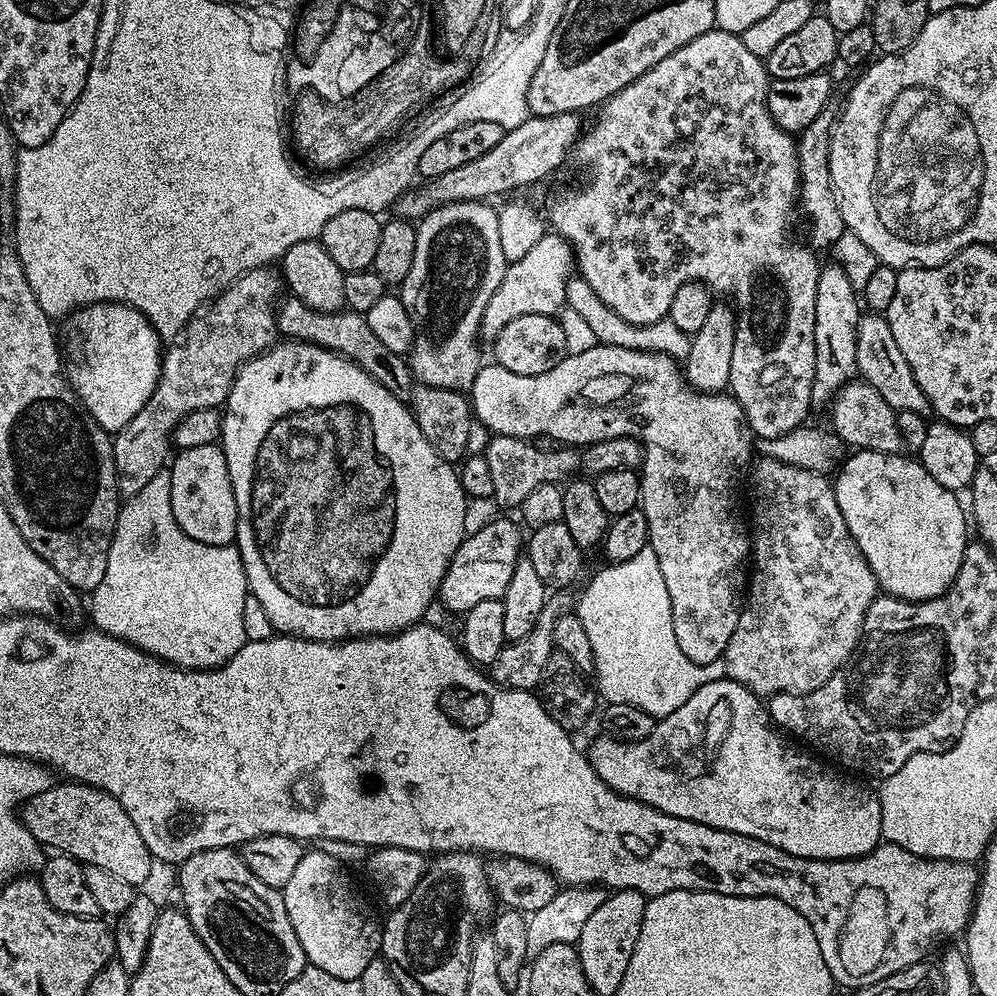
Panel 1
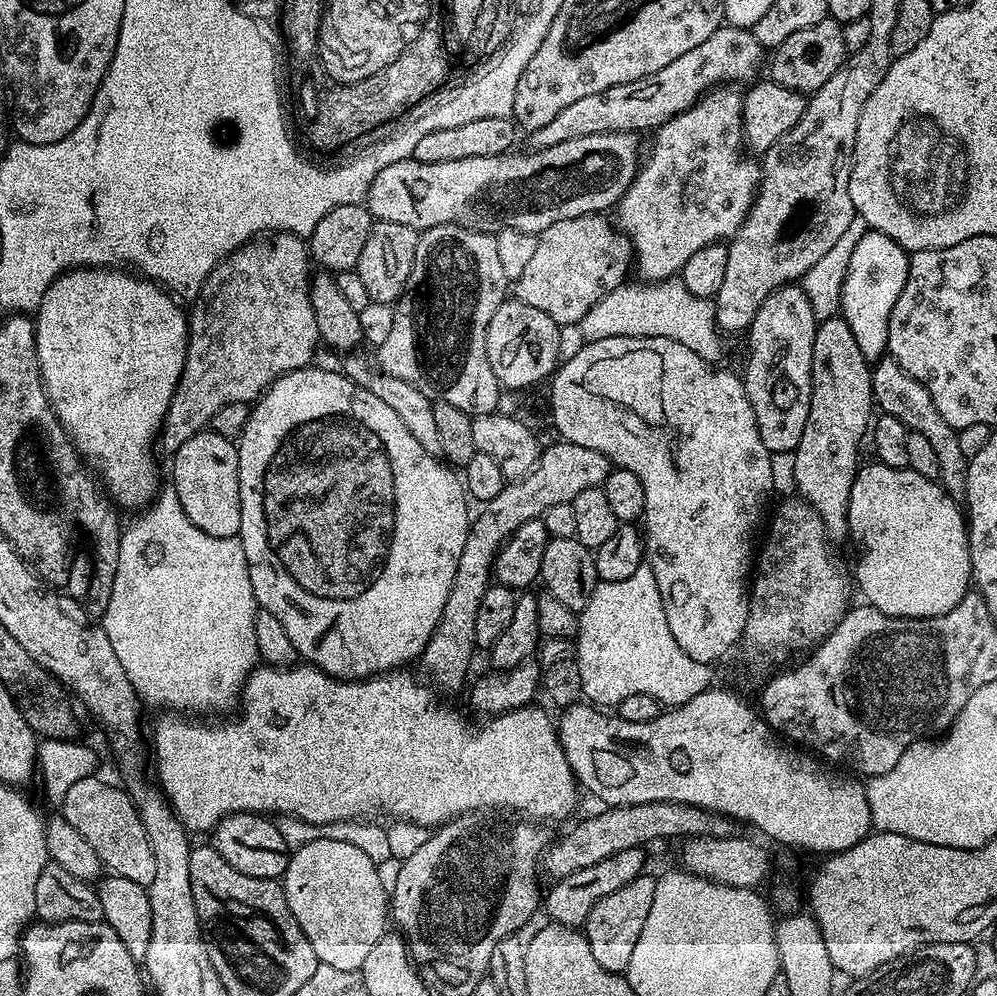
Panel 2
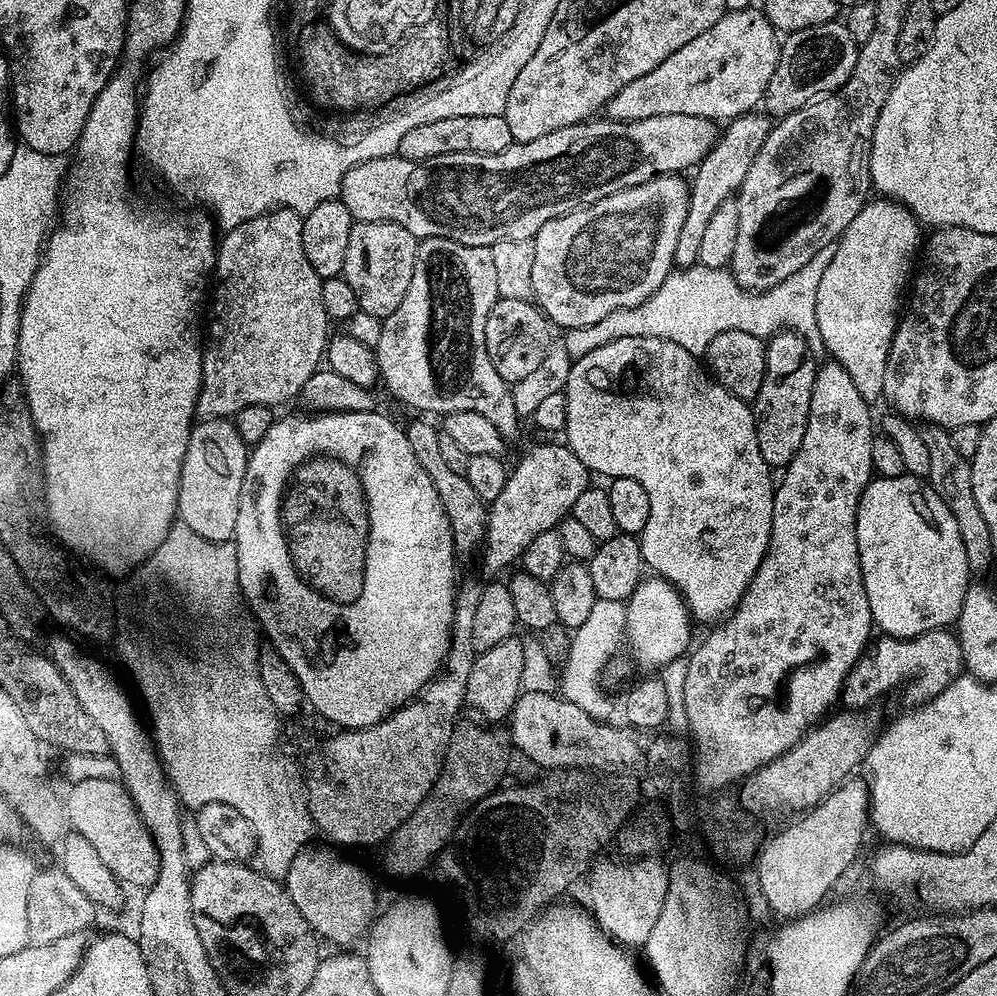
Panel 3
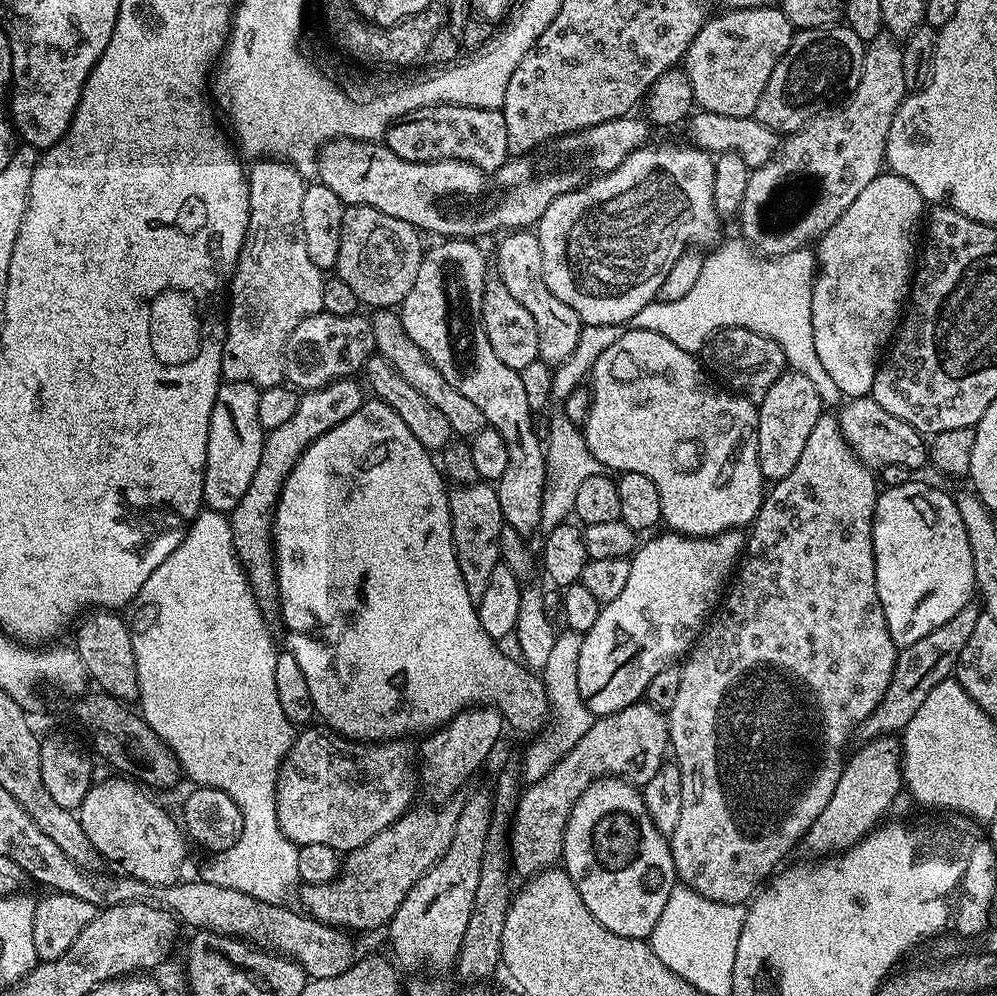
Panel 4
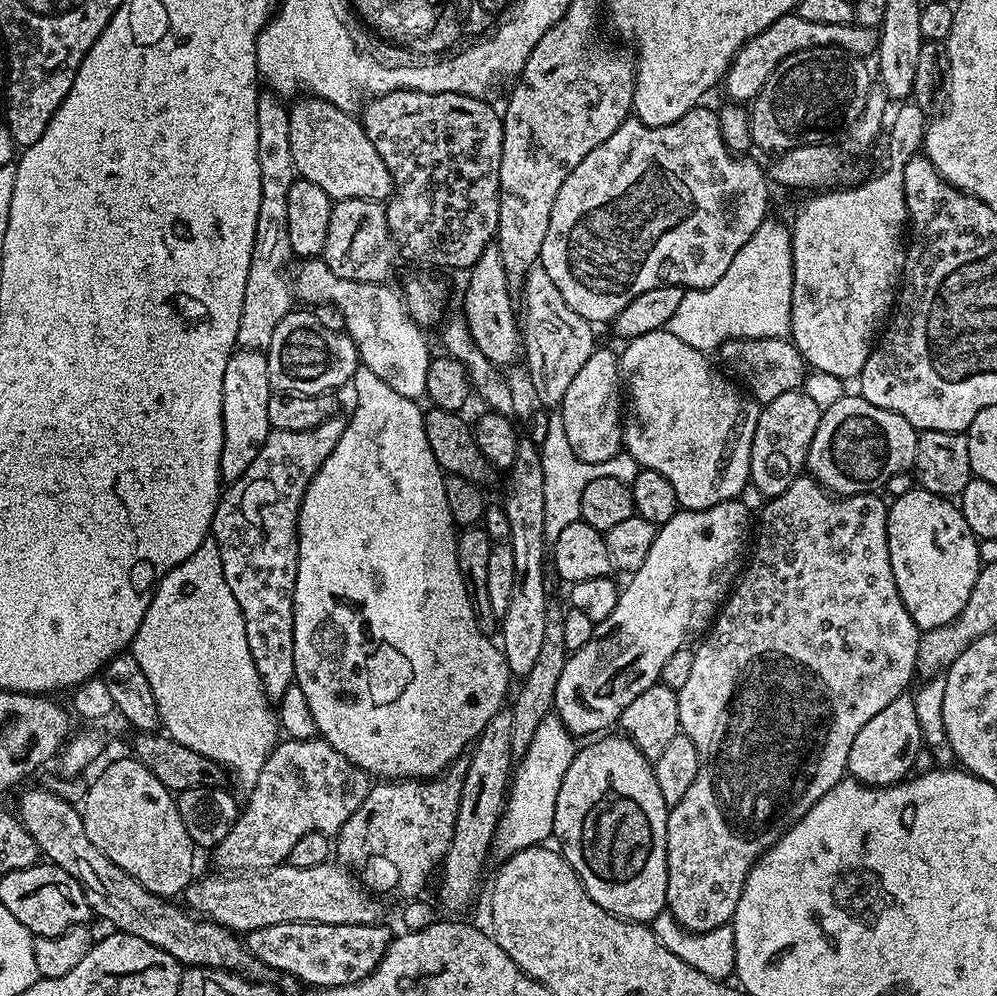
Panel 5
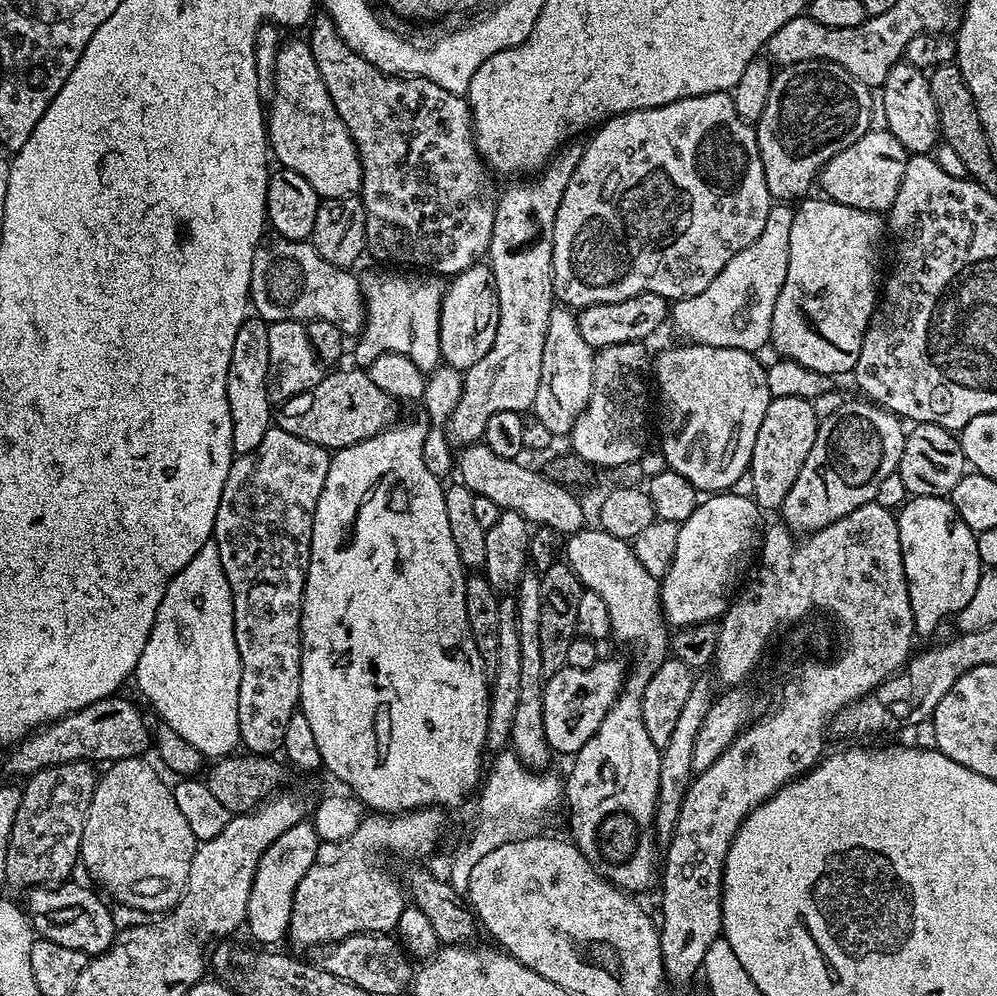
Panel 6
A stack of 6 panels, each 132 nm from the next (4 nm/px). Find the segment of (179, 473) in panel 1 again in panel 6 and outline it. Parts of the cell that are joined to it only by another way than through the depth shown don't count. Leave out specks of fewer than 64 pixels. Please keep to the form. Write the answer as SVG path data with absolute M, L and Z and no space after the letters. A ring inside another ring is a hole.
M256 314L249 315L247 320L238 326L238 335L234 338L234 351L230 354L230 370L226 378L226 398L230 402L230 422L232 423L232 450L236 456L246 454L262 442L264 435L274 420L274 405L268 398L266 390L266 370L270 366L269 323L261 320Z

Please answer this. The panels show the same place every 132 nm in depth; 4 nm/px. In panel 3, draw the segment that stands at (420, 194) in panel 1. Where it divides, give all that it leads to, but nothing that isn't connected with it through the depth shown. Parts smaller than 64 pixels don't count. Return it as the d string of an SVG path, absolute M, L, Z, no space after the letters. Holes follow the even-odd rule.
M749 6L737 12L727 11L722 18L718 18L718 22L714 22L714 26L710 26L710 30L706 30L706 34L698 34L698 38L694 38L694 42L686 42L686 46L682 46L682 50L674 50L674 54L670 54L670 58L666 58L666 62L662 62L662 66L654 66L654 70L650 70L650 74L642 74L642 78L634 78L634 82L626 82L626 86L622 86L622 90L618 90L618 94L614 94L614 98L610 98L606 109L607 119L618 122L634 122L638 118L658 118L658 114L694 114L694 118L706 118L717 122L727 122L738 118L742 114L753 111L763 101L766 86L774 74L774 66L778 66L781 43L782 40L776 28L765 18L759 7Z

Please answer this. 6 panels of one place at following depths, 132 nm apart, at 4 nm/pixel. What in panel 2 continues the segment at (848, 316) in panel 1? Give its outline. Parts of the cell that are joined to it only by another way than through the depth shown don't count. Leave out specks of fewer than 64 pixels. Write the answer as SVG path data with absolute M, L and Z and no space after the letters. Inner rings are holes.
M840 314L819 321L812 351L810 414L806 430L802 430L802 442L798 442L794 453L794 482L804 503L823 518L824 531L832 542L849 535L850 486L854 486L861 463L860 443L865 443L869 435L873 412L872 368L862 350L858 350L854 330Z

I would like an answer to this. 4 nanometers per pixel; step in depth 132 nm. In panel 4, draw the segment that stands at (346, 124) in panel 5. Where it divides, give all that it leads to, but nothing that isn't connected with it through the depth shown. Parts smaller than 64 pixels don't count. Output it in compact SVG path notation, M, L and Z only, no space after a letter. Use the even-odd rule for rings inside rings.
M629 114L620 116L616 120L610 122L602 122L598 126L590 126L584 128L580 132L571 132L569 136L559 136L556 140L549 140L546 144L541 144L535 152L525 152L509 158L508 161L498 169L497 172L483 172L480 168L476 168L472 164L465 163L464 160L435 160L429 164L417 162L415 160L403 160L398 158L390 151L387 146L380 142L365 142L363 140L329 140L327 144L321 147L318 153L318 176L319 183L325 184L330 190L334 190L334 194L338 194L338 198L345 206L355 206L361 204L367 208L378 210L382 214L386 214L390 218L398 218L402 222L412 224L421 233L433 232L434 235L440 236L436 238L480 238L476 236L484 236L487 232L499 233L501 230L528 230L539 224L542 214L546 214L546 206L550 206L550 202L554 202L554 198L558 198L567 192L575 192L582 188L589 180L605 176L607 172L614 171L618 166L622 166L622 162L634 150L645 147L649 143L648 128L649 125L643 119L635 120L635 115Z

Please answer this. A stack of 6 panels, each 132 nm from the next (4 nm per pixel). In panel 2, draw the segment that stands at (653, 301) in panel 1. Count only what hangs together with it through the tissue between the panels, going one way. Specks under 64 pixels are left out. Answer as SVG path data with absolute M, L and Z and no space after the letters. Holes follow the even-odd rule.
M717 86L704 93L696 105L686 109L682 114L678 114L674 118L670 118L662 127L655 129L652 140L652 149L647 149L646 155L641 159L639 168L636 169L636 176L632 179L632 184L626 190L626 194L614 206L615 223L618 225L619 231L628 237L628 241L632 243L632 251L634 253L635 271L640 271L639 279L644 282L659 282L675 277L683 268L684 263L690 258L690 254L702 250L711 244L719 244L727 241L729 238L735 237L736 232L743 226L744 219L748 217L748 210L754 203L754 197L757 188L760 186L760 169L761 165L751 160L751 155L744 156L746 153L746 145L744 142L744 123L742 122L742 106L744 105L743 95L738 91L735 92L732 86ZM791 283L774 290L766 298L766 302L762 302L762 306L754 314L752 324L746 329L748 365L742 371L742 379L750 398L750 406L754 410L754 418L758 422L758 434L762 434L762 442L770 453L795 453L798 442L802 442L802 430L806 430L806 418L810 414L812 351L817 323L810 298L806 298L803 287Z

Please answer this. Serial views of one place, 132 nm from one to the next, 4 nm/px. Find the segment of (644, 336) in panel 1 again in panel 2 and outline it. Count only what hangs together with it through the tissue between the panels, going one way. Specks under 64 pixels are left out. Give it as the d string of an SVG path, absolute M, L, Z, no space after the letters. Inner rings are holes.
M669 278L659 282L648 282L641 286L639 283L625 282L619 288L610 290L610 294L606 294L598 302L594 302L594 306L590 306L590 310L586 310L586 314L580 319L579 328L585 341L601 340L602 338L618 338L619 336L649 336L650 338L670 338L674 342L682 342L682 346L686 346L690 350L694 350L694 354L698 354L698 358L709 362L716 362L720 356L720 339L721 333L716 327L716 309L712 300L703 300L694 294L690 294L690 290L686 290L686 286L678 278Z

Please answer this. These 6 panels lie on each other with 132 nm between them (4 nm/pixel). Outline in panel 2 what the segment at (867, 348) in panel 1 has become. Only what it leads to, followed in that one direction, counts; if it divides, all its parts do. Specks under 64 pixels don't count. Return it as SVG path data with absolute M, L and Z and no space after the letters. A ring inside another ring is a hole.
M881 358L875 361L872 368L872 395L877 409L885 416L898 418L905 426L918 434L924 435L930 441L930 447L938 457L940 474L938 483L953 500L960 502L966 496L966 482L968 481L968 462L970 457L962 454L958 443L958 429L950 426L946 418L934 406L934 398L930 398L930 390L922 382L918 382L898 362L891 358Z

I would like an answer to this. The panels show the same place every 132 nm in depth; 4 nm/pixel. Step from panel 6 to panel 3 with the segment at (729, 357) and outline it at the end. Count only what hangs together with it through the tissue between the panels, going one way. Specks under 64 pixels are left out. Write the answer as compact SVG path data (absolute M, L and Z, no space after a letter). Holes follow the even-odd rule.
M631 336L618 338L614 342L606 342L606 346L598 346L598 350L590 350L582 358L572 361L569 380L565 384L562 400L568 403L568 413L564 416L564 432L566 443L578 458L588 467L589 473L601 472L607 478L634 478L646 486L646 494L650 494L650 518L646 518L646 526L638 537L640 549L644 555L645 565L653 573L664 577L680 590L697 625L716 626L721 623L738 606L744 597L744 591L754 578L758 566L768 549L772 533L772 515L774 514L773 469L762 458L762 450L758 450L758 434L756 433L756 413L745 401L739 400L730 390L726 390L717 380L713 380L706 371L705 365L697 357L691 356L678 342L670 342L666 338L646 338Z

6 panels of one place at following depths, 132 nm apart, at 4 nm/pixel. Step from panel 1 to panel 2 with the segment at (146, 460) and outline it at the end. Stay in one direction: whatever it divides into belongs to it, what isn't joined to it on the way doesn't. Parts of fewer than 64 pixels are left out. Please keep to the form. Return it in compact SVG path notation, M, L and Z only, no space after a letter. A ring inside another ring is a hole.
M278 231L249 240L214 266L198 290L192 312L190 308L186 362L182 378L174 390L174 398L170 398L164 424L160 427L159 451L161 448L165 454L176 452L186 438L205 431L222 406L230 406L230 402L251 405L268 391L279 376L307 368L313 363L312 355L321 339L311 308L308 264L310 253L307 243L294 233Z

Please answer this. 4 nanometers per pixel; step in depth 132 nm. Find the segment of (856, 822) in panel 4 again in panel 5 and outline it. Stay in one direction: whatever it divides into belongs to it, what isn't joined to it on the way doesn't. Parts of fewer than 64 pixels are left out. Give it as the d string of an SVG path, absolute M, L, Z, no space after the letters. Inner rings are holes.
M908 694L899 696L858 730L850 746L847 773L868 787L888 787L907 779L922 747L923 736L915 699Z

